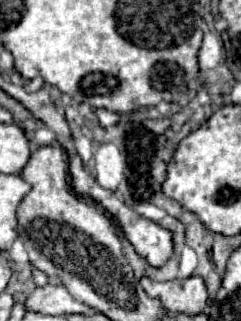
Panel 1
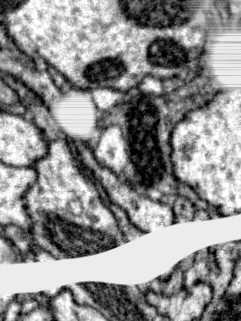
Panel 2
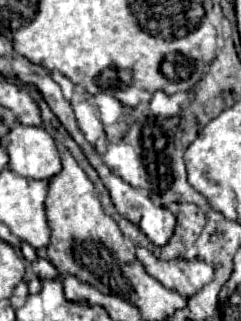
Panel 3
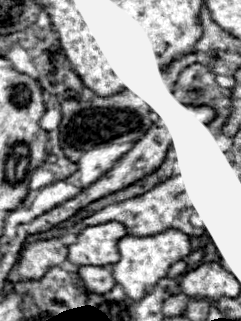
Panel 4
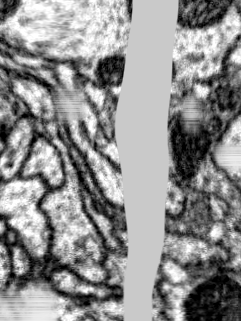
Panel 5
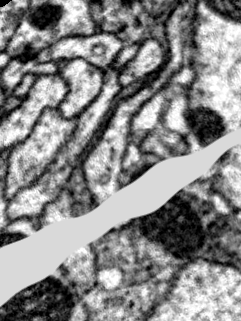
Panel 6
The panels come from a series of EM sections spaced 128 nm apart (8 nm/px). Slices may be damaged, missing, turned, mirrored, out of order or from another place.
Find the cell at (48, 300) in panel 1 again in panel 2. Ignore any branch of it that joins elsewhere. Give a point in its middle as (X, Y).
(66, 312)

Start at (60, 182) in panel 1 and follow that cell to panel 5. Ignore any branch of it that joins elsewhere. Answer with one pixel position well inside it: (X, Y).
(74, 229)

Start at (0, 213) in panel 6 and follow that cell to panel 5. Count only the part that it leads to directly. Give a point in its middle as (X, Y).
(66, 281)

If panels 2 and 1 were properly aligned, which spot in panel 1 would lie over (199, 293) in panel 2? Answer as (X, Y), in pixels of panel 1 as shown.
(196, 279)

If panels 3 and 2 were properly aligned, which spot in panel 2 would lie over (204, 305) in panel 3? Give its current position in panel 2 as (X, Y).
(207, 317)

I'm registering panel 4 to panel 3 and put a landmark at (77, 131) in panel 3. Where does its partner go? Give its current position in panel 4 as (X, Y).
(66, 215)

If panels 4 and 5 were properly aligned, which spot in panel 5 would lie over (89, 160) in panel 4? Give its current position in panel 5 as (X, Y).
(109, 151)

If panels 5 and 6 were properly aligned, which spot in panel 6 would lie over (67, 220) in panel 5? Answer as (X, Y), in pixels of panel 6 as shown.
(41, 133)

